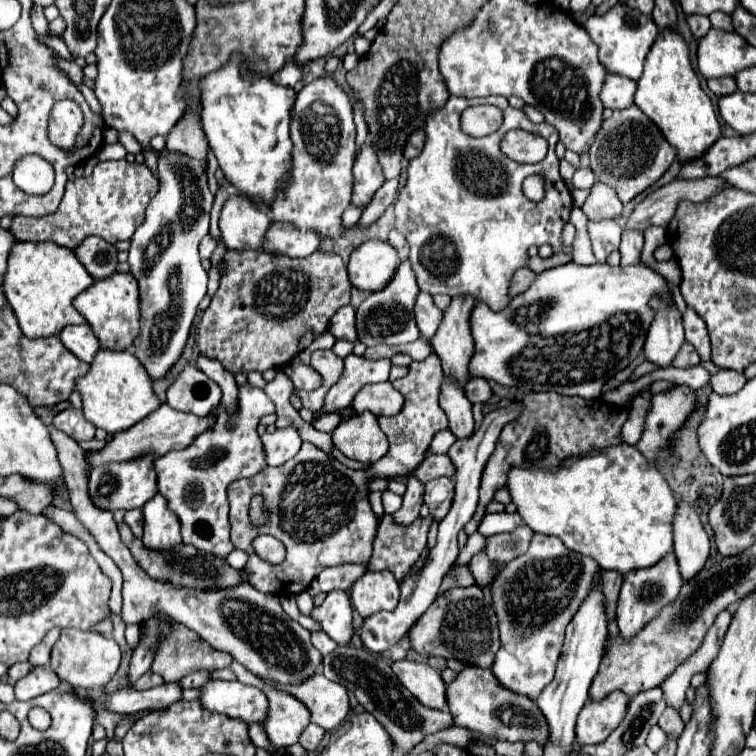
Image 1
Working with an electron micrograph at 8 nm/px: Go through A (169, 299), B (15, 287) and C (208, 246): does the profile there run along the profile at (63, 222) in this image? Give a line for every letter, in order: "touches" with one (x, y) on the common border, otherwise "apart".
A: touches (145, 208)
B: touches (47, 240)
C: apart

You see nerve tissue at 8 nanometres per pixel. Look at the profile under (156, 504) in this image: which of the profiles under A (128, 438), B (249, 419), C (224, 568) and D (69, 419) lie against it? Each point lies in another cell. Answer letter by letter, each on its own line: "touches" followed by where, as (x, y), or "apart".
A: apart
B: touches (173, 512)
C: touches (158, 549)
D: apart

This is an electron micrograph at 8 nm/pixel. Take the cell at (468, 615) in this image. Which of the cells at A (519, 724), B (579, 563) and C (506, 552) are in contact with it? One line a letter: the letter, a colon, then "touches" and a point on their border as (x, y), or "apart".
A: touches (478, 666)
B: touches (498, 633)
C: apart

